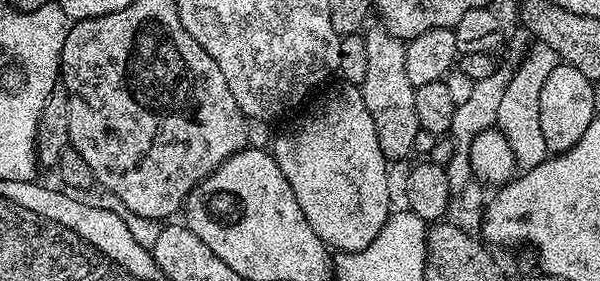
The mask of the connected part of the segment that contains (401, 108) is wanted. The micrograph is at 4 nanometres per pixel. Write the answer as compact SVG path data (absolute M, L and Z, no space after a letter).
M381 25L372 27L364 35L368 49L368 69L364 73L364 81L360 84L362 100L368 113L372 113L372 125L376 125L376 137L380 141L384 157L388 161L394 161L404 158L408 153L411 154L414 146L419 130L416 121L416 97L404 65L406 43Z

